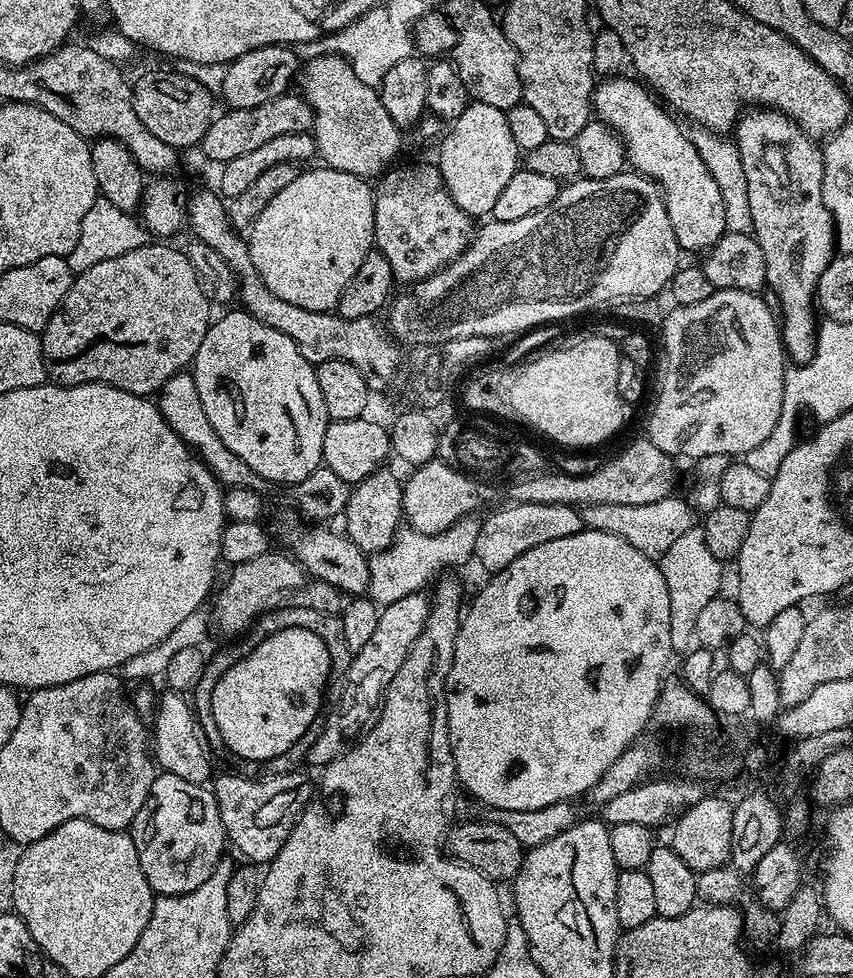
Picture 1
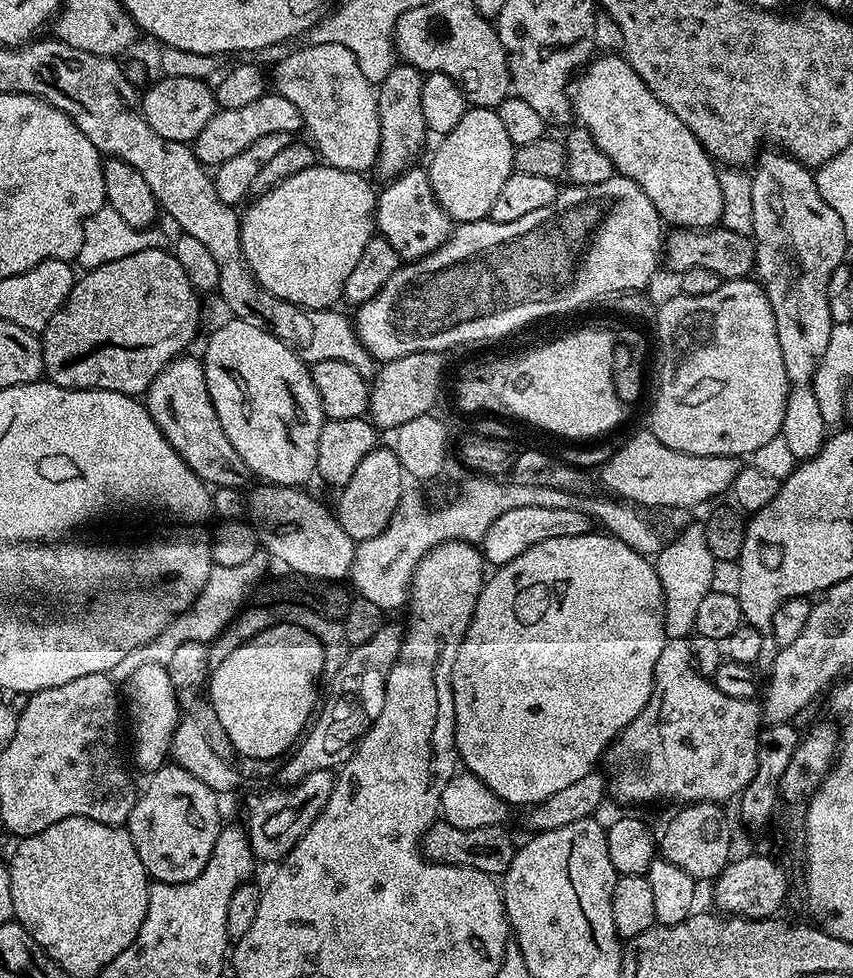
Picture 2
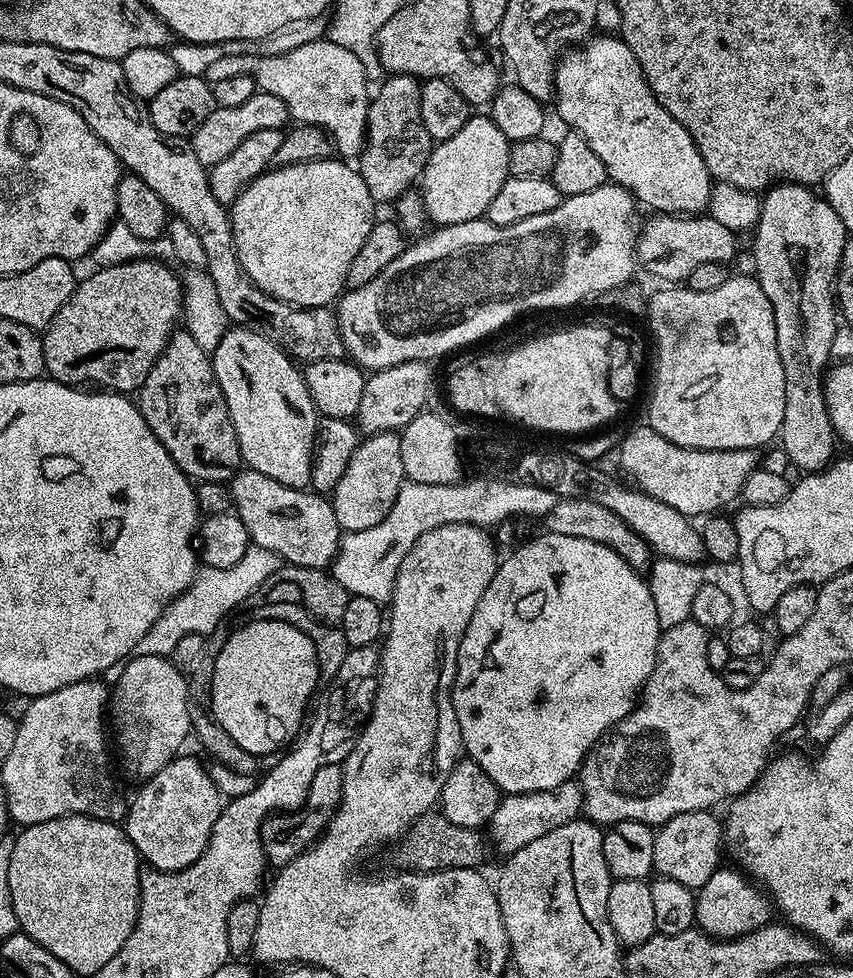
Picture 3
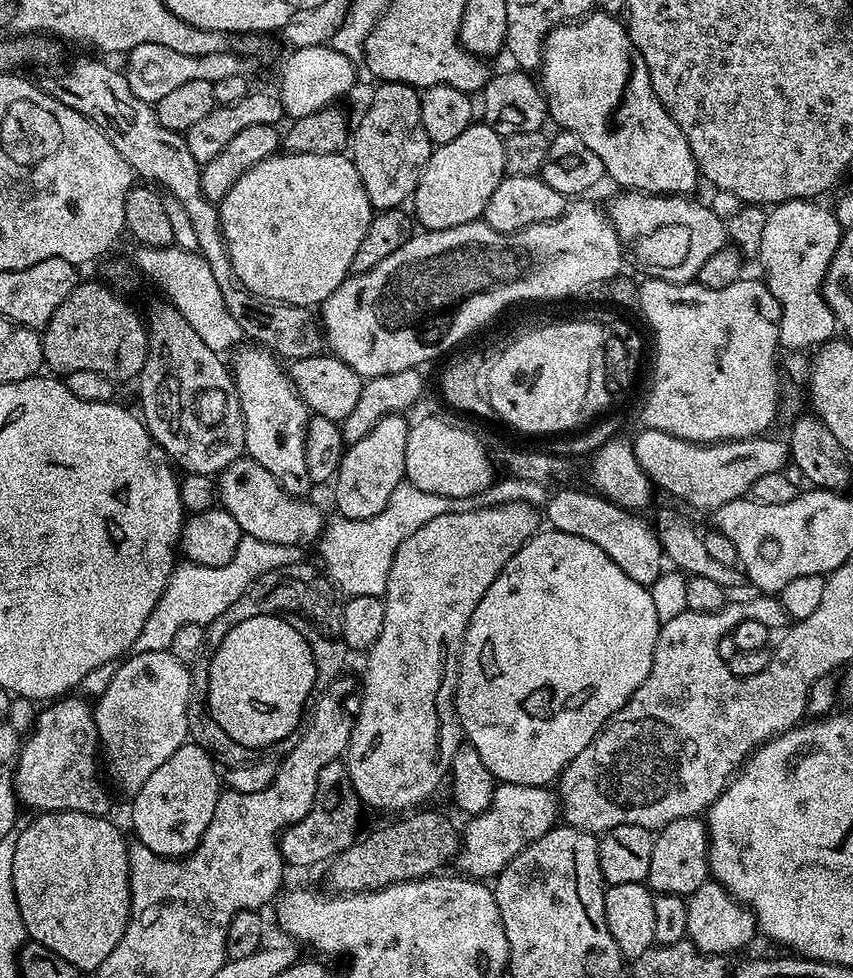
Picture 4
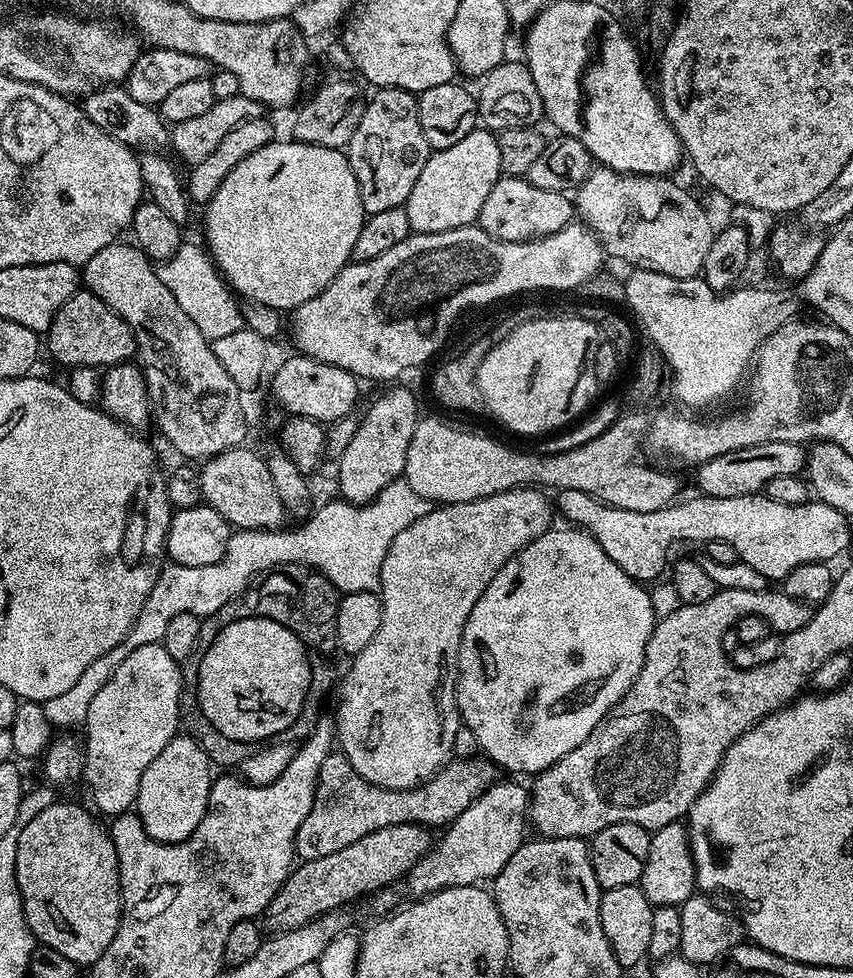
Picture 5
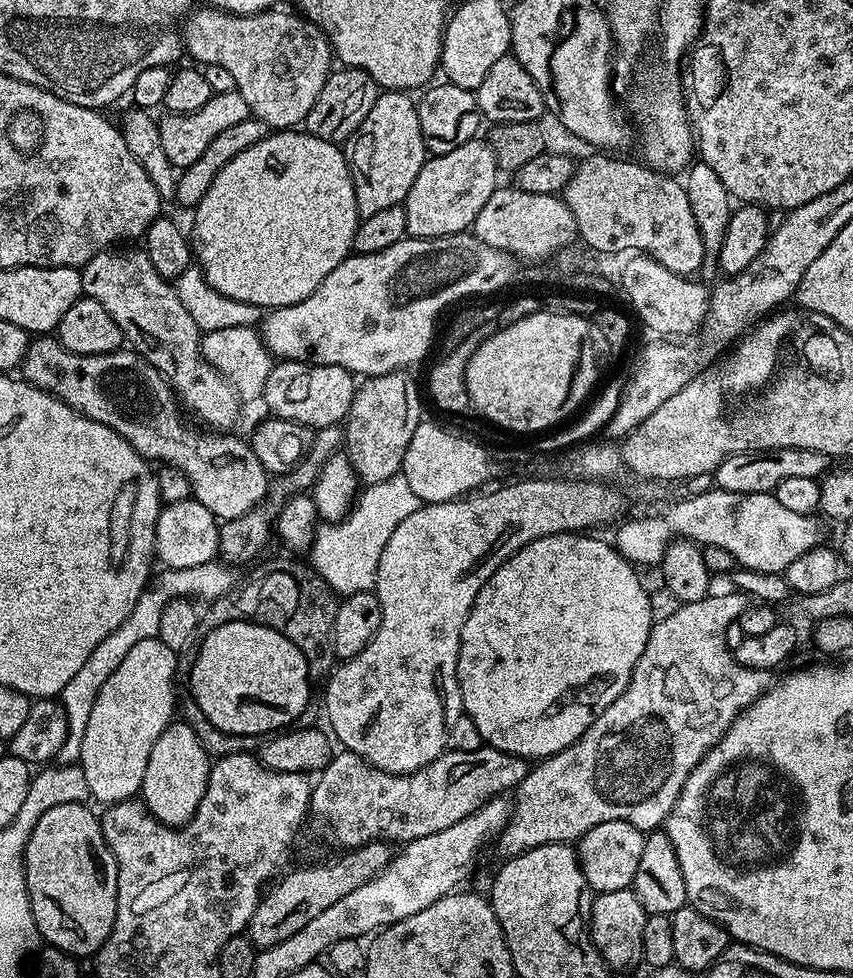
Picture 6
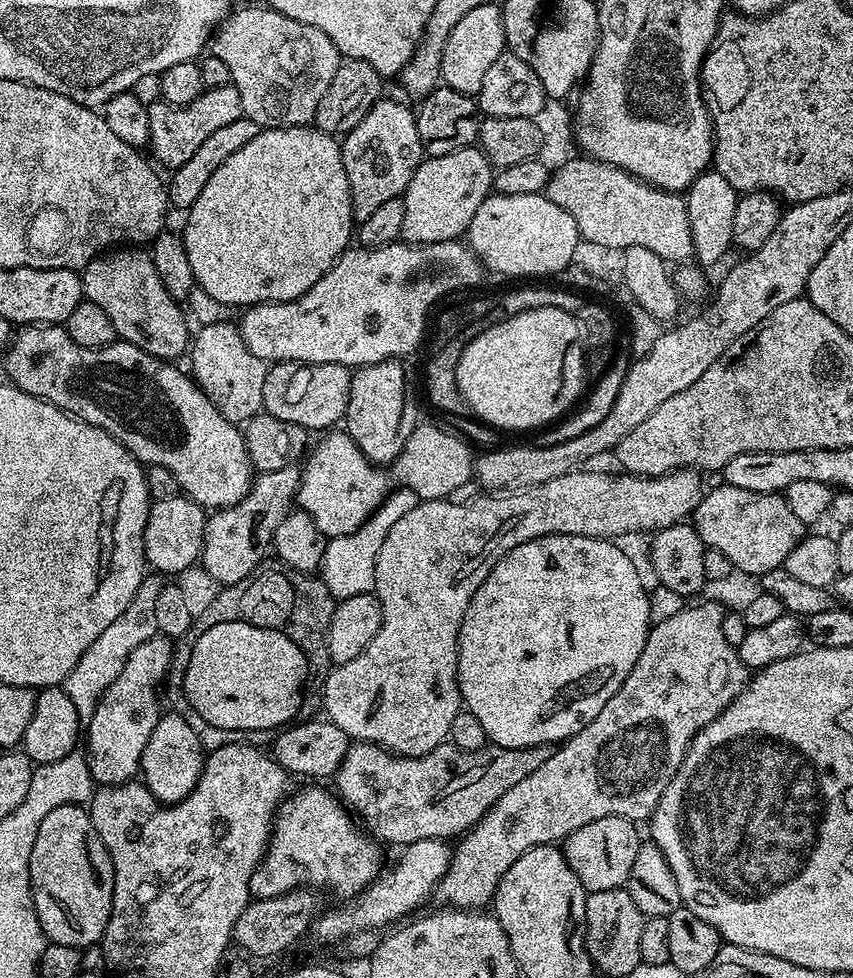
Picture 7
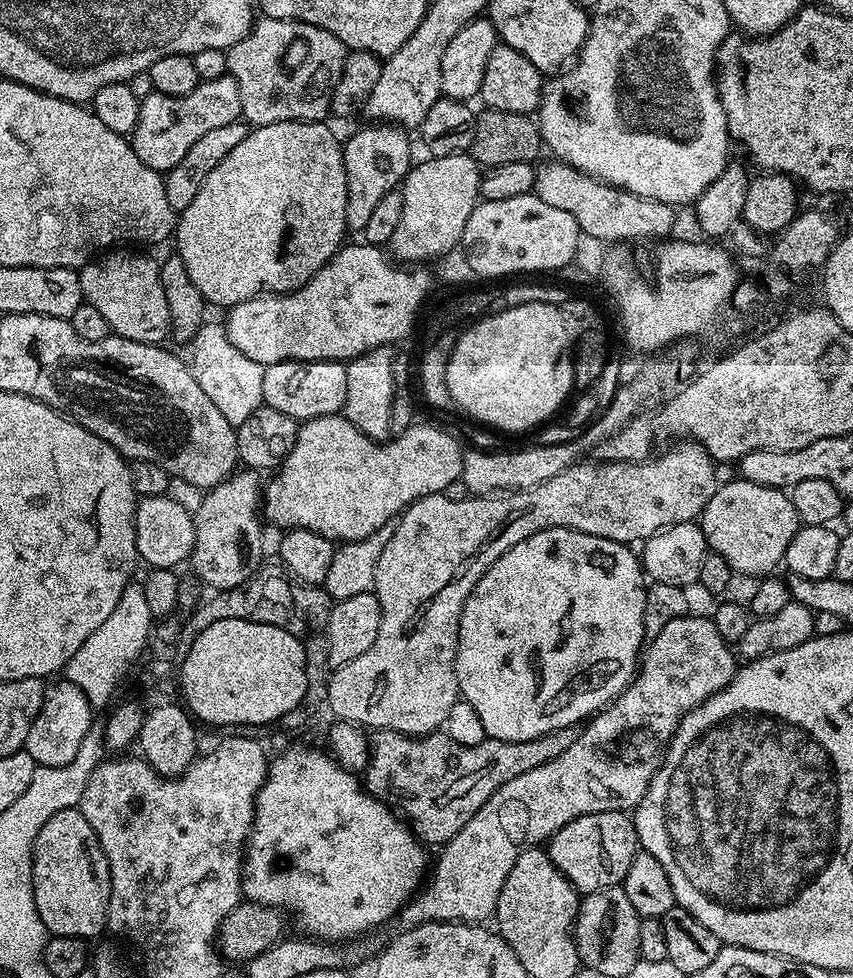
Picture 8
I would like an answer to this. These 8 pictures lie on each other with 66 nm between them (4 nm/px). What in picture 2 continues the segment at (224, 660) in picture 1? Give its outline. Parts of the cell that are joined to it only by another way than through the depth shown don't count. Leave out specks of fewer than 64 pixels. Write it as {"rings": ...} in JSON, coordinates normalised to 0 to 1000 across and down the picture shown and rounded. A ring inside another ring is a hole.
{"rings":[[[351,616],[324,617],[328,618],[300,618],[297,622],[294,620],[283,622],[277,627],[275,632],[260,644],[260,648],[256,648],[256,652],[251,652],[247,658],[244,660],[245,684],[254,683],[260,677],[260,673],[274,669],[274,665],[279,665],[279,661],[287,658],[301,646],[312,644],[322,638],[343,638],[345,640],[354,640],[354,644],[359,644],[363,648],[368,648],[368,652],[373,652],[373,656],[380,663],[380,691],[385,693],[394,691],[396,685],[401,685],[402,679],[406,678],[410,662],[402,637],[382,632],[363,618]]]}

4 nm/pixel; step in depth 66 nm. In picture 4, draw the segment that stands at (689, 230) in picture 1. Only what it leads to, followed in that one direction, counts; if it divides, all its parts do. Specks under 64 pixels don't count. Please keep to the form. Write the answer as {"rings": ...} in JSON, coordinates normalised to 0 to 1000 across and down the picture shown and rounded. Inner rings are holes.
{"rings":[[[695,10],[679,22],[655,25],[653,29],[648,29],[638,38],[638,55],[631,71],[631,82],[642,103],[642,117],[646,126],[657,127],[652,129],[655,129],[662,135],[678,137],[678,141],[682,141],[682,145],[687,145],[687,149],[692,149],[692,153],[696,153],[696,157],[701,157],[701,162],[706,162],[706,170],[712,183],[714,185],[717,183],[720,187],[727,188],[722,190],[728,193],[742,196],[766,196],[769,200],[807,200],[815,197],[811,195],[816,192],[816,184],[818,185],[818,173],[814,157],[809,153],[809,145],[804,145],[804,137],[800,137],[795,125],[790,125],[790,121],[785,121],[785,117],[767,96],[762,76],[757,72],[757,63],[753,59],[753,55],[746,50],[741,40],[736,38],[735,28],[728,21],[726,25],[722,20],[726,19],[721,15]]]}

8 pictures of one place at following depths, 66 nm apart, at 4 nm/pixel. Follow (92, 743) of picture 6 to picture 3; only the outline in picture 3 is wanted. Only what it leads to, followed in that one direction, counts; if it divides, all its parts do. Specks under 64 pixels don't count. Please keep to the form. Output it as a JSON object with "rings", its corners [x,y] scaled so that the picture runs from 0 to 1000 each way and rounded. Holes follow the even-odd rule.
{"rings":[[[158,670],[147,679],[143,693],[131,701],[127,728],[134,738],[143,783],[162,800],[174,798],[210,772],[225,746],[219,694],[200,674]]]}

